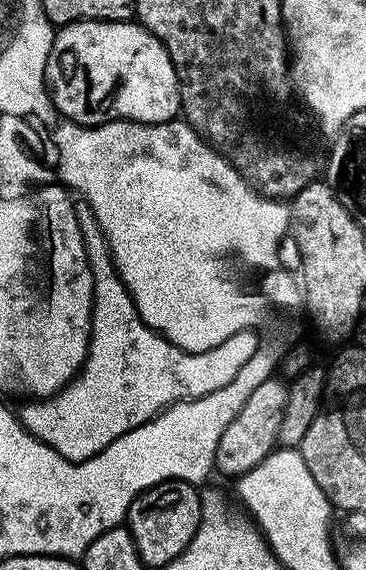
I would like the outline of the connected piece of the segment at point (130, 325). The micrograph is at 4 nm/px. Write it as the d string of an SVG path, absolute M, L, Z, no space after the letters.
M101 233L84 234L84 253L88 257L88 269L92 273L92 305L90 306L90 341L86 349L86 360L82 364L82 368L67 382L66 386L45 400L46 406L46 435L44 434L44 442L50 446L56 453L60 453L64 457L64 461L72 461L73 463L83 462L85 459L92 458L95 454L111 445L122 434L128 433L130 430L136 429L138 426L144 425L146 422L154 418L159 411L166 410L171 404L183 403L186 400L194 400L204 397L206 394L212 393L221 387L228 386L236 377L236 373L240 373L240 368L244 365L244 361L248 361L248 357L252 357L252 353L256 353L256 345L259 336L254 331L237 331L232 337L228 337L220 345L216 345L212 349L208 349L204 353L188 353L184 349L180 349L176 345L172 345L158 332L152 330L150 326L138 316L134 302L128 293L122 279L118 275L118 270L114 264L114 252L110 249L108 237Z

